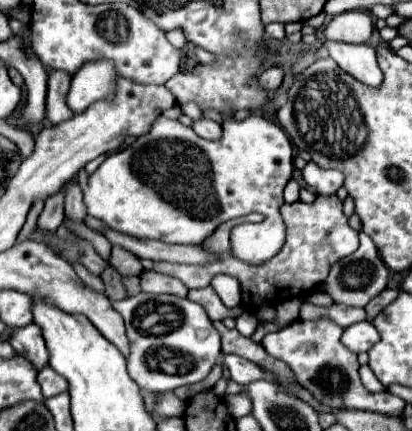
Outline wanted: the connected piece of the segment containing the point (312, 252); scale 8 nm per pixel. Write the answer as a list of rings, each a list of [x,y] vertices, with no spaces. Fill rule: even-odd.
[[[317,196],[317,200],[313,204],[305,204],[305,202],[293,202],[293,204],[281,204],[279,208],[283,222],[287,226],[287,240],[285,246],[281,248],[281,252],[269,260],[269,264],[265,266],[245,266],[243,262],[237,262],[231,254],[229,254],[229,232],[233,226],[243,224],[243,222],[261,222],[263,216],[261,214],[247,214],[243,218],[233,218],[229,222],[223,222],[201,246],[205,250],[209,250],[211,254],[217,256],[217,260],[209,262],[209,264],[171,264],[171,262],[155,262],[155,266],[151,270],[159,272],[159,274],[169,274],[179,278],[189,290],[191,288],[205,288],[209,286],[211,278],[215,274],[229,274],[235,276],[239,280],[241,286],[241,304],[245,310],[257,312],[261,306],[271,306],[277,304],[279,300],[285,298],[297,298],[297,296],[305,296],[311,290],[315,290],[329,274],[329,268],[353,254],[359,248],[359,232],[353,230],[343,214],[343,202],[333,196],[333,198],[325,198],[325,196]]]

